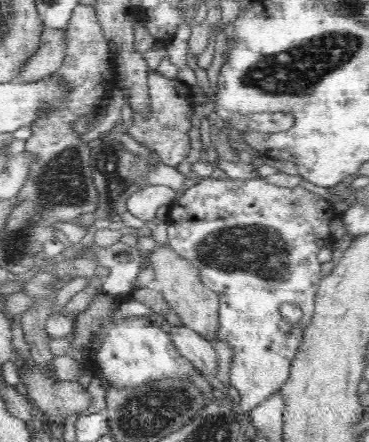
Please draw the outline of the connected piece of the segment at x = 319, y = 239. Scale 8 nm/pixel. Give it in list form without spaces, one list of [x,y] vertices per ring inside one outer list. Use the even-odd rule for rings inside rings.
[[[261,176],[249,180],[202,179],[203,182],[186,189],[181,198],[177,197],[171,203],[167,215],[167,238],[171,249],[196,267],[203,285],[217,293],[220,301],[217,339],[228,342],[233,349],[230,386],[235,387],[241,396],[237,405],[239,410],[249,414],[271,394],[280,392],[288,380],[300,334],[313,317],[315,295],[324,278],[320,272],[318,254],[328,244],[335,243],[329,224],[337,214],[331,202],[302,186],[283,188],[269,184]],[[283,304],[295,304],[301,308],[303,322],[299,322],[299,326],[283,322],[279,314]]]

